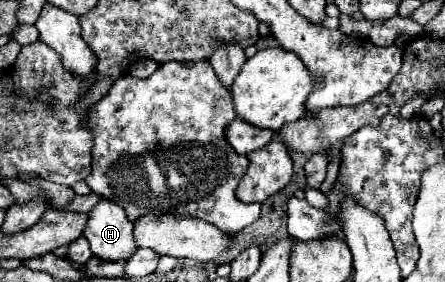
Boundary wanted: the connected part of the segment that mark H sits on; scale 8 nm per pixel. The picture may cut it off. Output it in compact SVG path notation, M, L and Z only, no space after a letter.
M107 199L93 207L83 235L93 255L103 261L127 261L139 249L133 239L133 223L121 207Z

